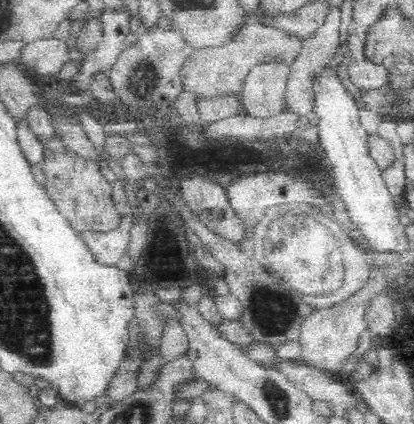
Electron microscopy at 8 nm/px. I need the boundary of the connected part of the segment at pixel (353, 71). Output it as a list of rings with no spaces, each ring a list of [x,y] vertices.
[[[368,59],[364,61],[350,60],[348,73],[351,83],[360,90],[375,90],[389,84],[388,68],[382,64],[372,63]]]

